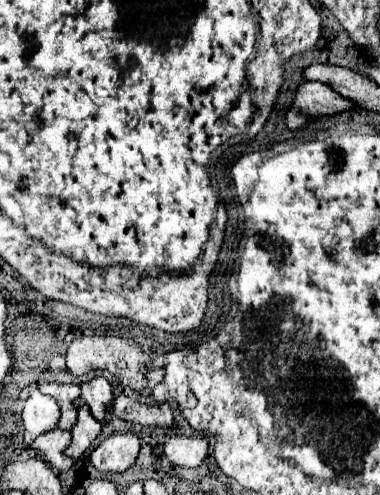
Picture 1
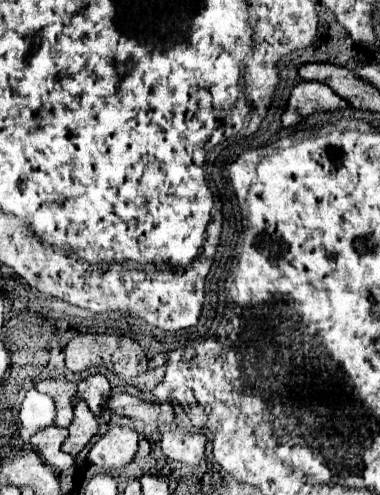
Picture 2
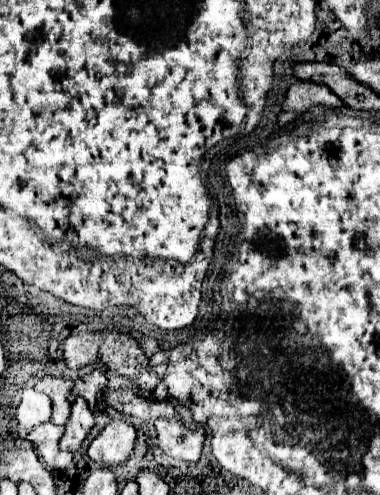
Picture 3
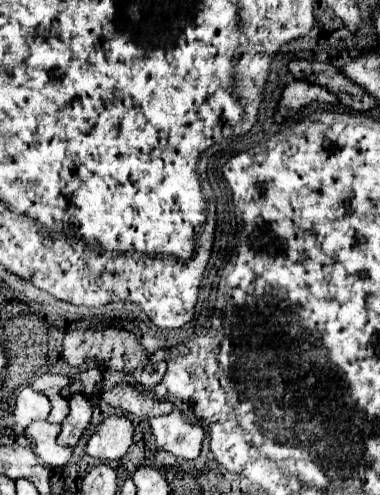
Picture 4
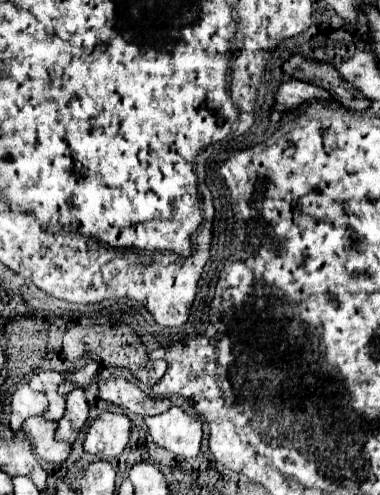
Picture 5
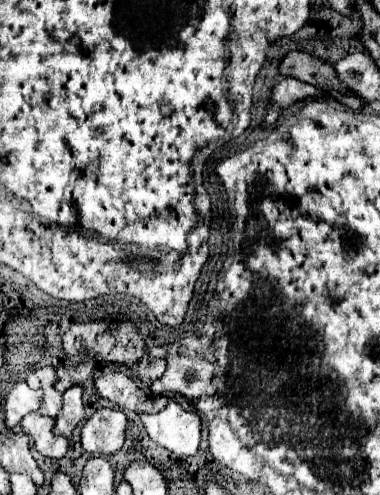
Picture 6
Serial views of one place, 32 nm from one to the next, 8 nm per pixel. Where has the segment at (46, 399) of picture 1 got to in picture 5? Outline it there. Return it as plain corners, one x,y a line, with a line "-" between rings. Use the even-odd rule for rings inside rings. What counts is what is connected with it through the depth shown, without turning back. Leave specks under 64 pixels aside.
26,382
16,384
12,396
10,396
10,428
18,432
22,428
22,422
28,416
42,414
46,410
48,402
44,398
44,392
34,392

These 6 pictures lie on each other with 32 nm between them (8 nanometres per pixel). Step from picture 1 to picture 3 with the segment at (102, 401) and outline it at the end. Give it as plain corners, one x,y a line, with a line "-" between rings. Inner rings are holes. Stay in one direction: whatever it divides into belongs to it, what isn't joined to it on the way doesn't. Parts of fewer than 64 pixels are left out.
92,370
90,374
86,374
86,376
82,378
82,382
86,384
86,390
74,390
74,392
76,392
76,396
86,398
88,404
94,408
96,402
100,400
102,390
106,388
106,376
104,376
102,372
98,372
98,370

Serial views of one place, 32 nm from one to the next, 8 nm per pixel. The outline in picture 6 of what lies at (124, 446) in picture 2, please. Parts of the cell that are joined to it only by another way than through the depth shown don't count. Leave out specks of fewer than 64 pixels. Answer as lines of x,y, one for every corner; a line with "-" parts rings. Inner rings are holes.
100,408
82,424
82,448
96,456
114,454
124,444
124,428
126,416
120,410

